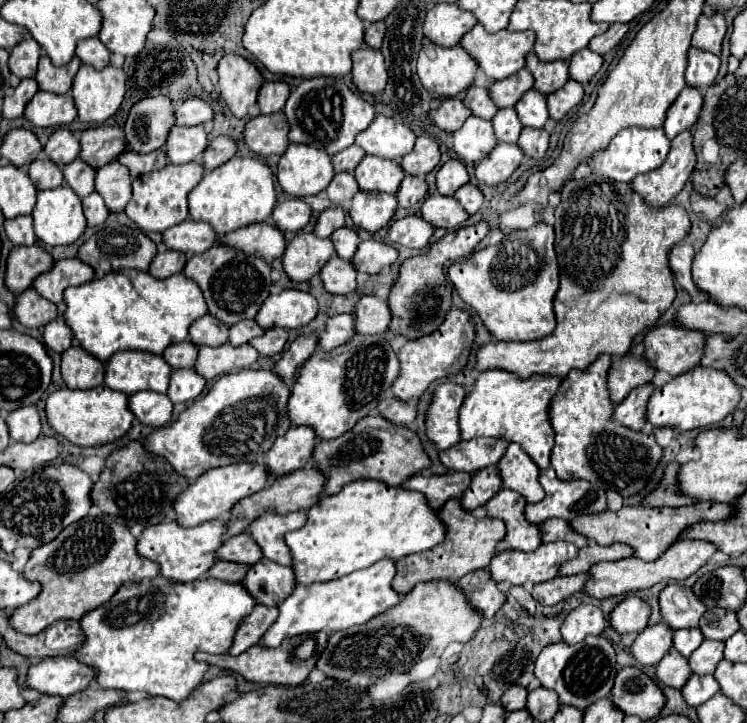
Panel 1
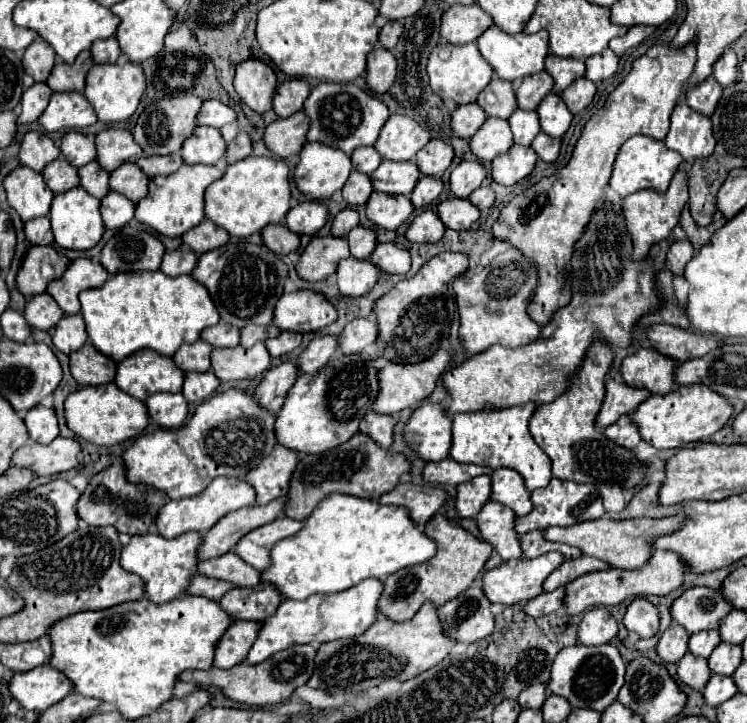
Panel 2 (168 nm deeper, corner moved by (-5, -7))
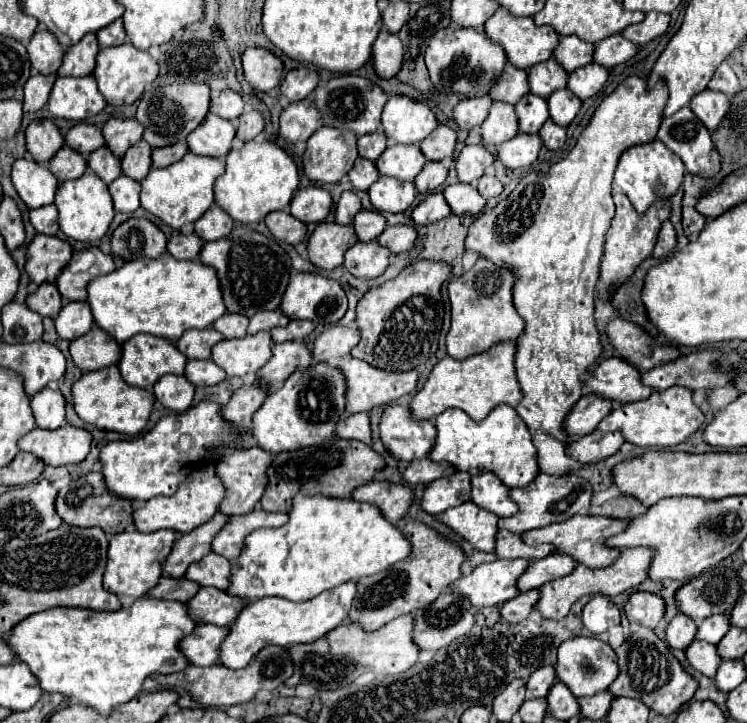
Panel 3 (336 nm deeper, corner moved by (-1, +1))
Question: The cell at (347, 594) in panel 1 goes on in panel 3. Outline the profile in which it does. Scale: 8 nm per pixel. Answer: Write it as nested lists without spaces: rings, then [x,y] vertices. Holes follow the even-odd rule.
[[[348,581],[339,585],[337,589],[325,591],[321,593],[321,597],[313,597],[311,601],[305,601],[305,603],[293,603],[281,597],[251,601],[241,609],[239,617],[235,617],[225,641],[221,643],[221,649],[219,649],[221,665],[229,669],[243,669],[267,645],[289,647],[295,643],[317,641],[317,637],[323,637],[325,633],[329,633],[329,629],[335,629],[339,623],[347,621],[349,607],[355,593],[357,593],[355,583]]]

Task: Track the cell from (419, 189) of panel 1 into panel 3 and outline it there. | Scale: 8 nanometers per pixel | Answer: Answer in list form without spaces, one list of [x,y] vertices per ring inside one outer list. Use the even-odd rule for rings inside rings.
[[[427,163],[421,173],[415,177],[415,185],[417,185],[417,191],[419,193],[427,193],[427,191],[433,191],[437,189],[439,185],[443,185],[443,181],[447,179],[447,167],[443,163]]]

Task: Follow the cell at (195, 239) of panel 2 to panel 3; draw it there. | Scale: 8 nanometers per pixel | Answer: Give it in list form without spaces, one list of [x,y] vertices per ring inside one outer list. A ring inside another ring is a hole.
[[[213,205],[205,217],[195,221],[195,233],[203,239],[203,241],[215,241],[215,239],[223,239],[231,233],[233,229],[233,219],[219,207]]]

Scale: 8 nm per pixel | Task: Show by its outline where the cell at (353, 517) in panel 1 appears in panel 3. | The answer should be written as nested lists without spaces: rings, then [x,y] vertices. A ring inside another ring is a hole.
[[[297,495],[289,521],[283,527],[257,529],[245,537],[245,549],[231,565],[227,591],[245,601],[283,597],[301,603],[341,583],[385,571],[409,553],[409,541],[381,517],[375,505],[321,495]]]

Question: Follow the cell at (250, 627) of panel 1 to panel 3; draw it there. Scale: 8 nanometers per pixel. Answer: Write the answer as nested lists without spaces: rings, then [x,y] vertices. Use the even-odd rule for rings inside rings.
[[[195,625],[189,637],[183,637],[179,643],[181,653],[187,657],[191,665],[209,667],[219,659],[219,645],[227,637],[229,629],[221,629],[217,625]]]

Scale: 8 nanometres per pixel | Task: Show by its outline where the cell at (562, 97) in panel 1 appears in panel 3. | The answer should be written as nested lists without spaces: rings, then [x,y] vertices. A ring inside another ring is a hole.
[[[589,63],[581,69],[575,69],[573,73],[569,73],[569,83],[567,87],[581,99],[593,97],[601,91],[601,87],[605,85],[609,77],[609,69],[597,63]]]

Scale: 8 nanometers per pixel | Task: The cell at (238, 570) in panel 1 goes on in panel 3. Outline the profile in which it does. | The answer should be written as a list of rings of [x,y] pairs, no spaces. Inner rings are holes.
[[[163,575],[161,581],[149,591],[147,597],[153,597],[153,599],[165,599],[165,601],[189,601],[189,597],[195,597],[197,591],[201,587],[197,587],[197,583],[193,585],[193,581],[189,579],[173,579],[173,577],[167,577]]]

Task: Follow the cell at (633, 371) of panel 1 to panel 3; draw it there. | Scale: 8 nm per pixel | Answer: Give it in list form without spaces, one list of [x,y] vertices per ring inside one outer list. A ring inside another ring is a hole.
[[[585,395],[581,397],[569,415],[563,421],[563,429],[571,433],[571,437],[583,437],[595,431],[595,425],[613,409],[613,401],[605,401],[601,397]]]

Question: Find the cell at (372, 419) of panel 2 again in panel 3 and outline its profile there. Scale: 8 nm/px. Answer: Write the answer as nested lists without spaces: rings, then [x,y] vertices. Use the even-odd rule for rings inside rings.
[[[355,413],[337,423],[337,431],[333,437],[339,439],[355,439],[365,445],[371,445],[371,427],[367,413]]]

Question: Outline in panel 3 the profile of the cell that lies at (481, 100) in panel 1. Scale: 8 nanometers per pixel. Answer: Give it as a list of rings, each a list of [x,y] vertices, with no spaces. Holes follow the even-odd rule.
[[[505,65],[503,75],[497,79],[495,87],[491,89],[491,99],[493,101],[505,101],[515,105],[523,95],[529,93],[529,83],[527,83],[527,71],[517,69],[513,65]]]

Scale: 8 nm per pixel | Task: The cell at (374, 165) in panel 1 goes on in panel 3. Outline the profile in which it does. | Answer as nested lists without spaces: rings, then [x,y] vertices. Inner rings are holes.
[[[389,145],[375,165],[381,175],[387,175],[387,177],[407,175],[409,179],[407,177],[397,177],[397,179],[413,181],[415,175],[423,169],[425,161],[427,159],[421,153],[419,145]]]

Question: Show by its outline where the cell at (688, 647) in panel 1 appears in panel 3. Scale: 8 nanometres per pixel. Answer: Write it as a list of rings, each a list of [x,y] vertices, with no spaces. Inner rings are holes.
[[[713,615],[699,625],[697,639],[703,639],[707,643],[719,643],[729,631],[729,627],[731,627],[729,615]]]

